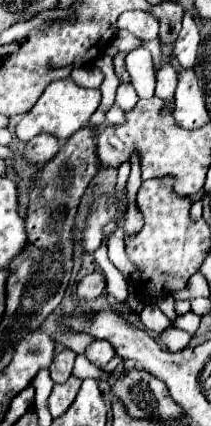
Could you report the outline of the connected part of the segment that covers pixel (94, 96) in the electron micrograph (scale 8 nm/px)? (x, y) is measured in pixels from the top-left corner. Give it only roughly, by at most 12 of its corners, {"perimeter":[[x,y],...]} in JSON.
{"perimeter":[[56,79],[16,125],[30,141],[66,141],[88,125],[100,89]]}

